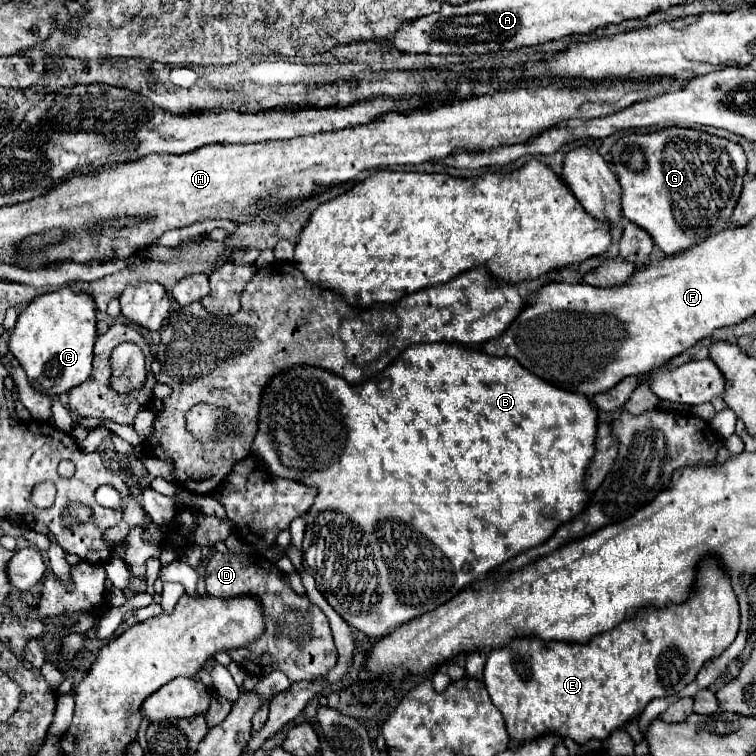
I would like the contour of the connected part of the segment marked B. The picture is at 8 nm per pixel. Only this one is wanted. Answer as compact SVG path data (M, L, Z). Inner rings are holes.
M442 341L436 345L412 345L412 349L404 349L392 365L356 385L314 365L298 365L290 371L276 373L262 391L258 433L252 443L252 453L268 467L272 475L294 479L318 489L314 505L304 515L304 567L316 579L318 591L350 627L368 637L380 639L386 633L392 633L398 625L444 605L464 587L478 581L480 575L498 569L516 553L542 545L562 523L576 517L588 501L582 481L594 455L594 439L596 409L584 395L568 393L546 383L520 367L512 357L492 357L480 349L448 345L448 341Z

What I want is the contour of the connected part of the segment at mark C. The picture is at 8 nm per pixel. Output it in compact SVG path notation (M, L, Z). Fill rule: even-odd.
M62 289L44 293L22 309L10 335L8 349L24 367L30 385L54 397L68 393L90 377L96 335L96 301L92 301L92 295Z

